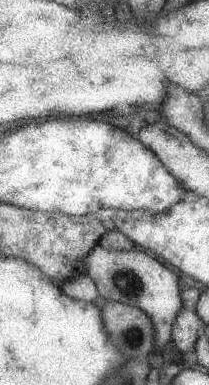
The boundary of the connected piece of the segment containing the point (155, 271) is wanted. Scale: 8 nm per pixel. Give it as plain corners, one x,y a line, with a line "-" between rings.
98,243
92,252
87,253
87,274
96,283
101,296
108,301
118,301
144,310
156,326
157,348
170,348
176,320
182,312
180,278
158,257
150,256
142,250
116,252
106,250

